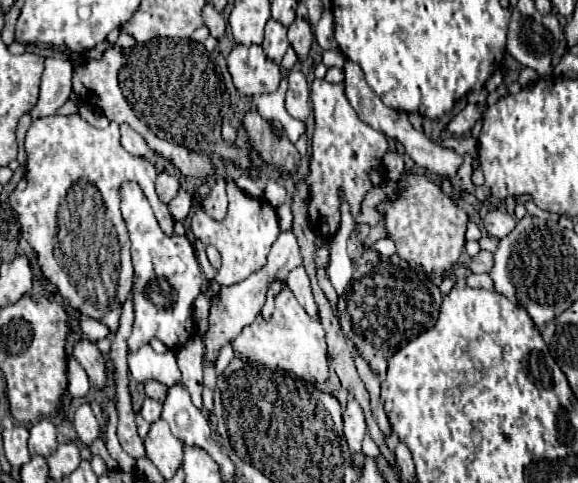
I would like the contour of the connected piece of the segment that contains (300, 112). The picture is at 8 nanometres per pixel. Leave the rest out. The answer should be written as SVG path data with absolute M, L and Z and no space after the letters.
M290 71L288 75L288 93L286 109L292 117L306 121L310 115L310 87L302 71Z

